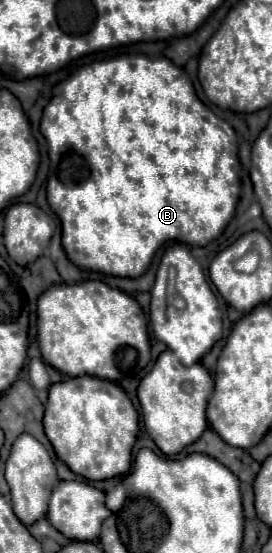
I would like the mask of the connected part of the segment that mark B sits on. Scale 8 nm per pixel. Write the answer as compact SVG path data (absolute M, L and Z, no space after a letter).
M125 54L80 67L53 88L53 96L43 110L41 134L45 136L45 140L49 144L49 160L51 160L47 200L49 200L51 210L61 220L63 248L65 248L69 260L83 270L95 270L95 272L103 272L103 274L111 274L111 276L121 276L121 278L139 278L151 264L153 252L157 252L157 248L161 244L175 240L175 242L181 242L187 246L205 246L225 230L225 226L229 224L229 220L235 212L235 204L237 204L239 192L241 192L241 182L239 182L241 164L237 155L237 136L228 122L217 118L197 98L187 72L177 68L167 58L158 60L143 54Z

